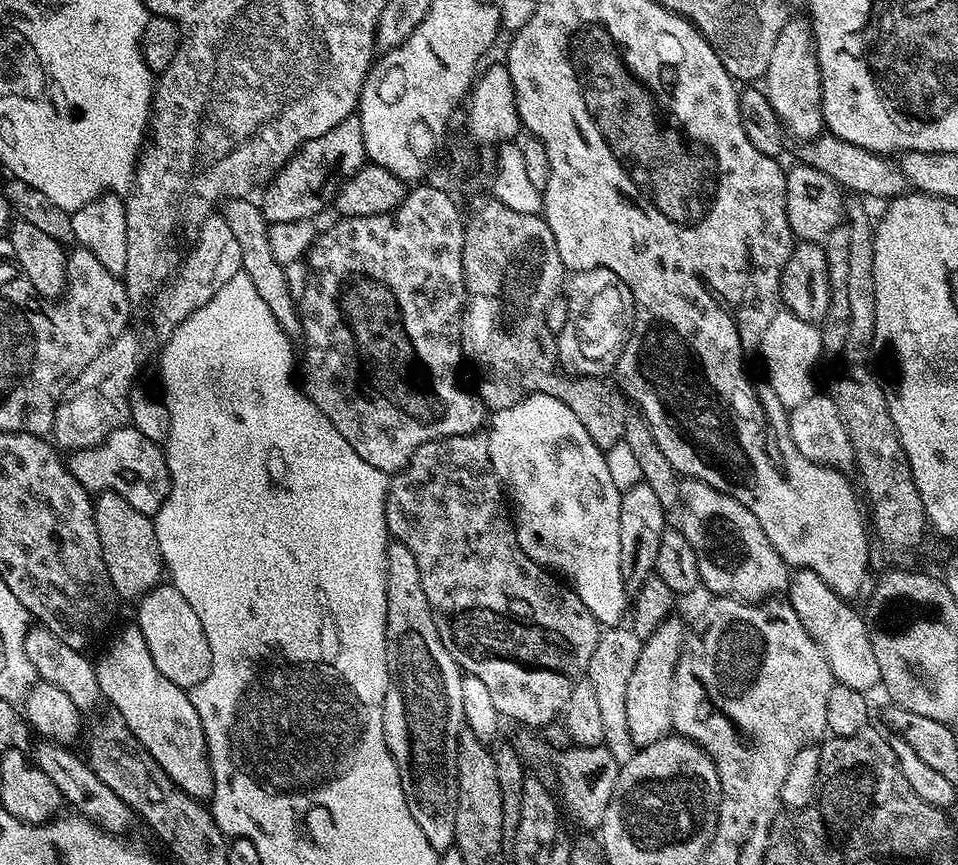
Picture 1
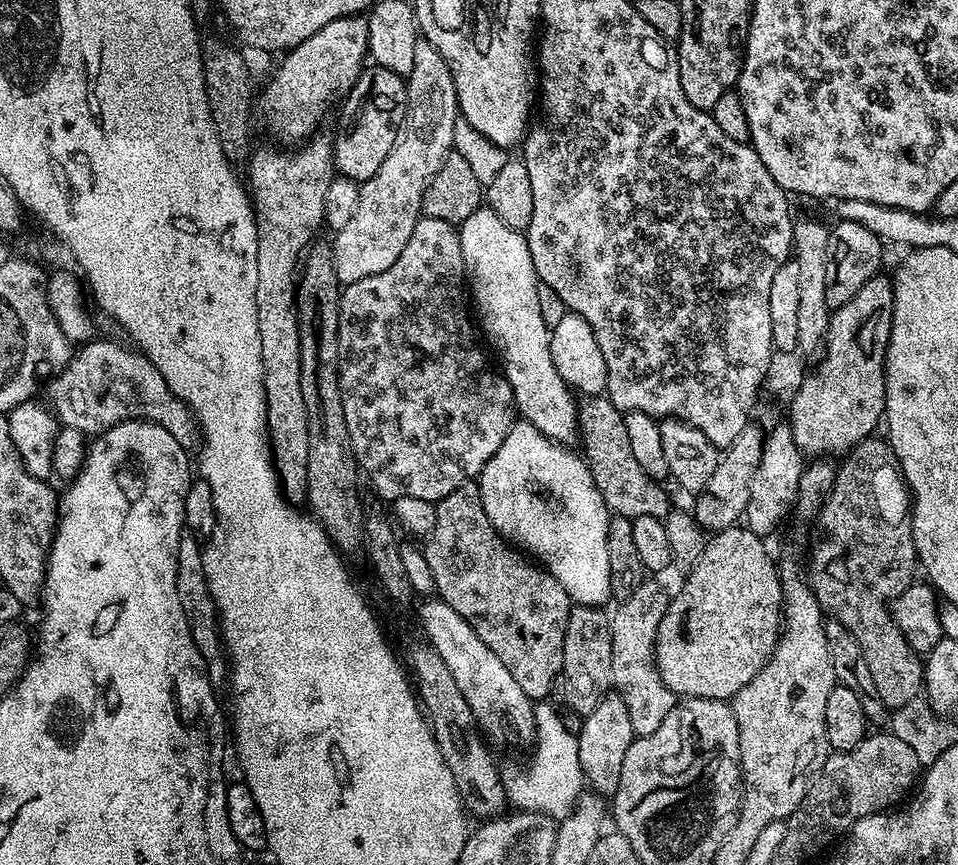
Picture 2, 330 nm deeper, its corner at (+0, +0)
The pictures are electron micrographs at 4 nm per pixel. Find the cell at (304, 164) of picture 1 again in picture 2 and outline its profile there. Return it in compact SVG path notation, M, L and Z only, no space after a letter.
M377 66L365 67L353 86L343 97L344 109L340 112L340 133L334 136L332 163L341 177L355 182L369 180L378 174L378 166L394 138L398 138L398 126L408 109L408 86L403 75Z

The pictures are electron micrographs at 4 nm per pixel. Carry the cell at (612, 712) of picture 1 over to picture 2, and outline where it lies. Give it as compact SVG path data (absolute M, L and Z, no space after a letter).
M645 578L642 586L638 586L638 590L634 590L634 594L630 594L630 598L621 600L615 605L616 613L613 611L610 616L612 621L612 645L610 646L610 658L612 659L611 687L614 689L615 695L620 696L622 702L626 702L633 737L654 734L654 730L658 730L658 726L662 726L666 714L670 714L670 710L674 710L674 706L678 703L677 696L666 686L666 682L660 673L660 665L656 662L656 628L666 614L670 599L670 592L667 592L656 580L659 579Z

